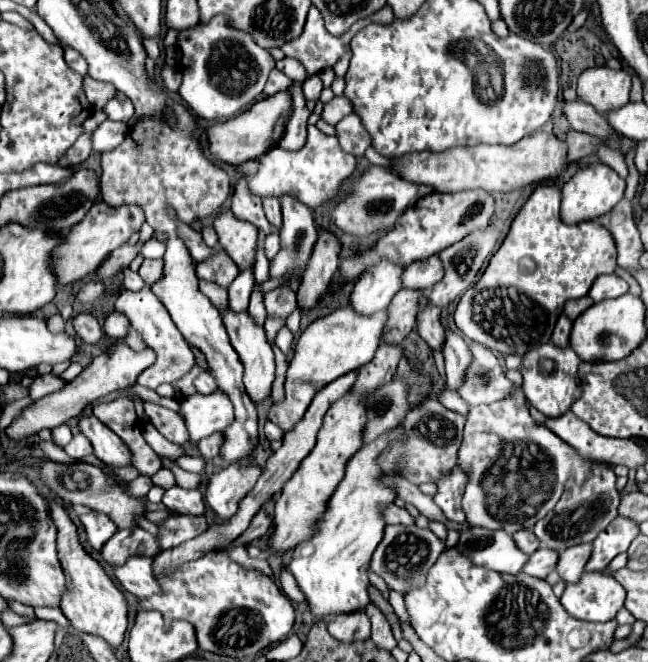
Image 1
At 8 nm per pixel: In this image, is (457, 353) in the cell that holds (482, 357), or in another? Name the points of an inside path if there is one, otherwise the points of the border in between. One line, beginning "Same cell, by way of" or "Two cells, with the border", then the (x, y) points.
Two cells, with the border (455, 390), (462, 385), (462, 382), (465, 382), (466, 370), (469, 369), (470, 362), (472, 361), (472, 355), (468, 346), (468, 342)

